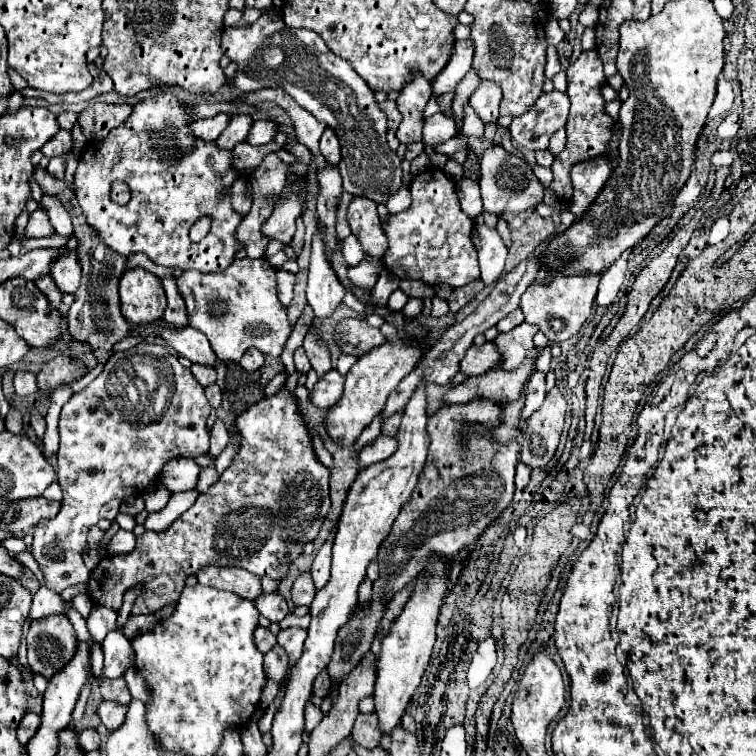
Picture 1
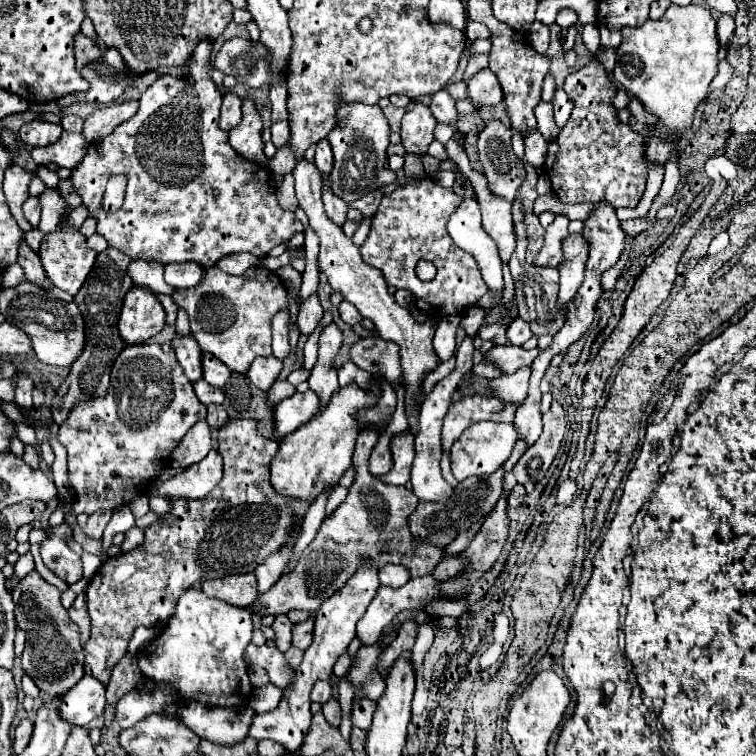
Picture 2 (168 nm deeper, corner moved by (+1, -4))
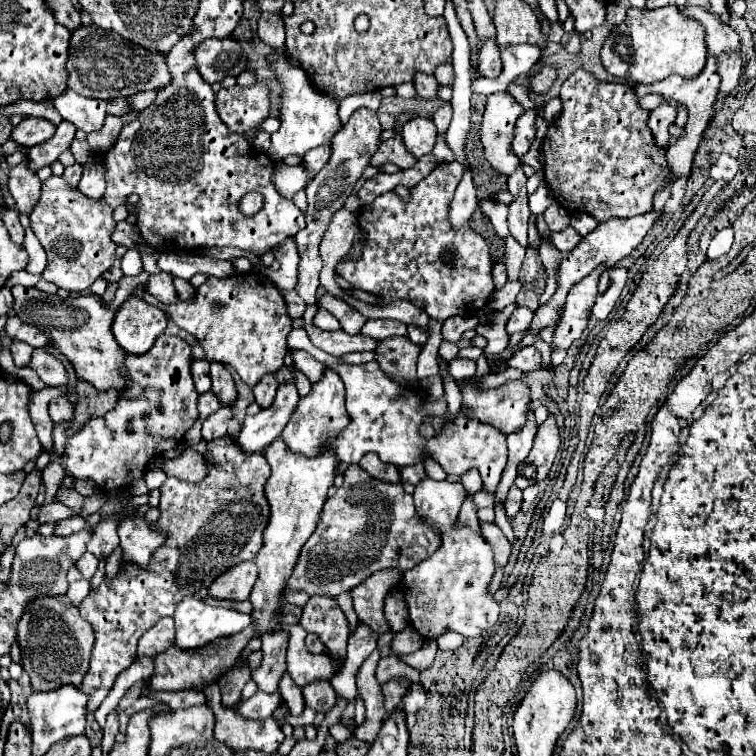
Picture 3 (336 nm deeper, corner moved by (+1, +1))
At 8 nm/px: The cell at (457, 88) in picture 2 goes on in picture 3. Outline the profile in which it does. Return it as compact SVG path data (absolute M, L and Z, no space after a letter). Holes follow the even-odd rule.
M441 64L433 74L435 74L435 78L437 78L439 84L451 86L451 82L453 82L453 68L449 64Z

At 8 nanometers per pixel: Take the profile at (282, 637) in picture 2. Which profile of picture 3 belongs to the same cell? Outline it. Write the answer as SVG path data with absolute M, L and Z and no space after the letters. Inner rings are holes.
M279 630L277 634L265 634L261 638L261 652L263 660L261 666L251 670L251 680L257 684L263 692L275 692L279 680L283 678L287 666L285 666L285 650L287 650L287 632Z

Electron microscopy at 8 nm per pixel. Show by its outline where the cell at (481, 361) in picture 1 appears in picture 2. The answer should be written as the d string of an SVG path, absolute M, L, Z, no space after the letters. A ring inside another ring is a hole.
M495 345L483 355L483 361L493 363L501 373L513 373L517 367L531 365L539 352L537 348L525 350L515 345Z

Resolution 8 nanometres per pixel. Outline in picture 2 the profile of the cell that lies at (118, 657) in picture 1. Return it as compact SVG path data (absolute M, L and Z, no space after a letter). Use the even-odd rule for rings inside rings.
M83 677L73 691L61 697L61 717L71 725L87 727L105 711L105 685L93 677Z

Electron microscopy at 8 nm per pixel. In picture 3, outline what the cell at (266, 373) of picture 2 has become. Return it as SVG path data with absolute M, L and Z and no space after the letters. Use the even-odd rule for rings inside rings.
M267 374L253 390L255 394L255 402L265 410L273 404L275 400L275 394L277 394L277 382L273 382L273 374Z

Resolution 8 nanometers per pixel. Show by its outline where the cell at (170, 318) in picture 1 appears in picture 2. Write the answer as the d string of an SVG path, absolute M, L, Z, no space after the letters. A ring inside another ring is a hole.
M175 335L171 341L171 347L177 355L179 365L183 367L187 379L193 383L201 379L201 349L197 347L197 341L193 335Z

